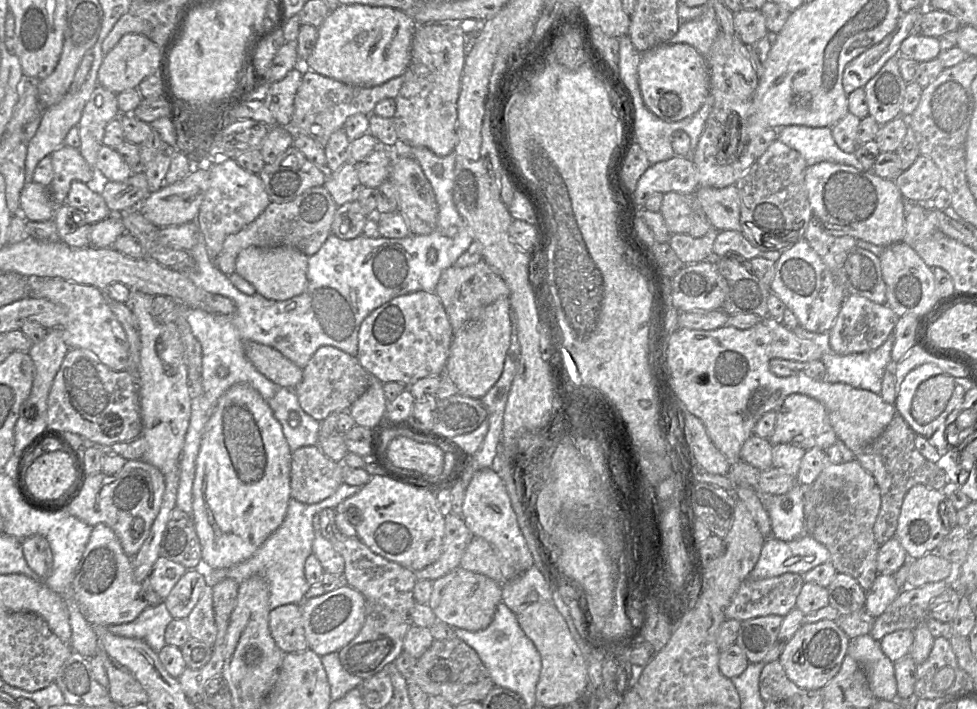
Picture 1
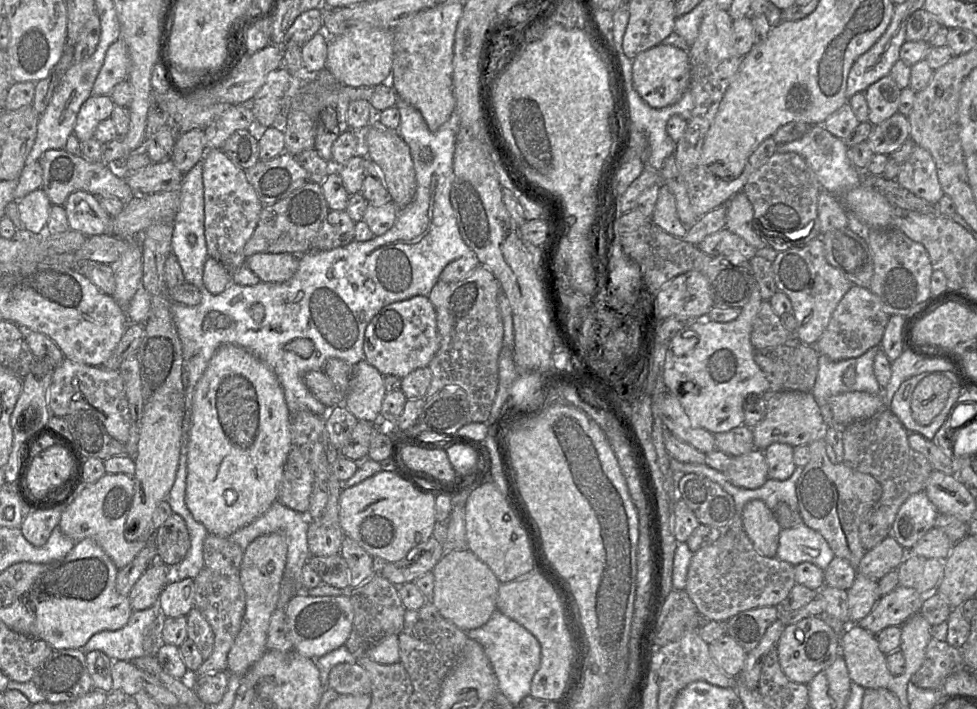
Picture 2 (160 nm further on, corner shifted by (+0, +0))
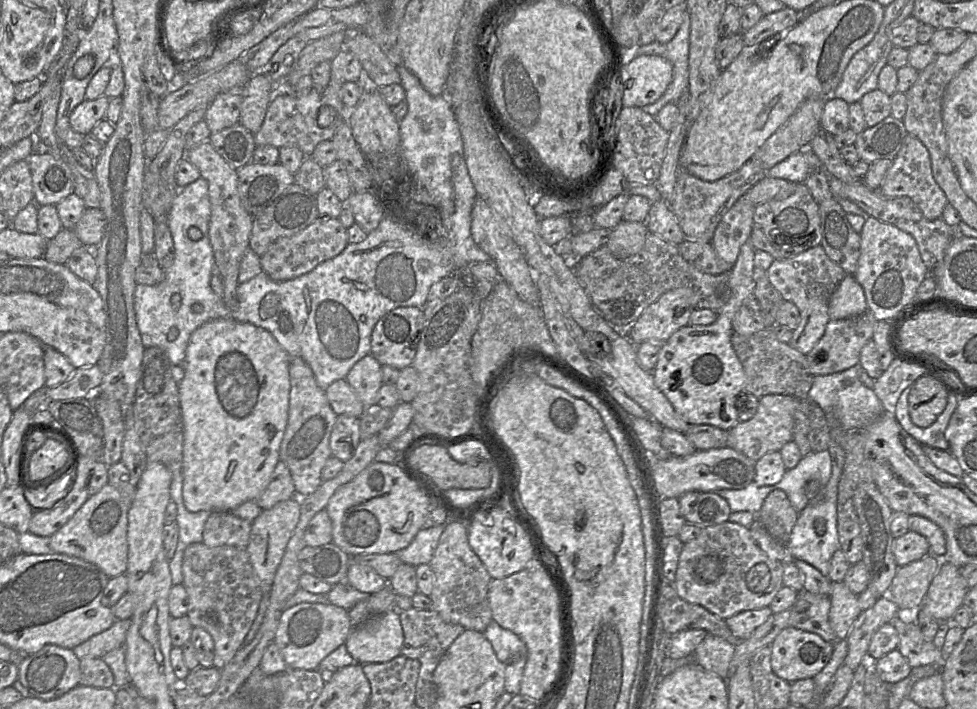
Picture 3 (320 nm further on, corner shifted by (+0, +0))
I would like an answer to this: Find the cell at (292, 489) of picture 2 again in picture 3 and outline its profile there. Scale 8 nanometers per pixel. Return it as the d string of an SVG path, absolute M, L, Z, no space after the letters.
M279 461L264 492L255 500L261 509L270 509L281 501L296 497L296 490L286 464Z

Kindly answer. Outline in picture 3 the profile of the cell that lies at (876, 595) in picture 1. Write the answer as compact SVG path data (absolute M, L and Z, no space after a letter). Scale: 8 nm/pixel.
M832 582L829 622L838 640L845 640L862 609L858 595L852 593L844 582Z

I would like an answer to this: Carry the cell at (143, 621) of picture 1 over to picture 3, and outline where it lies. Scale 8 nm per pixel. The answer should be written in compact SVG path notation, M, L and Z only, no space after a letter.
M131 619L116 620L107 630L90 637L82 644L73 648L79 658L102 658L108 652L123 648Z

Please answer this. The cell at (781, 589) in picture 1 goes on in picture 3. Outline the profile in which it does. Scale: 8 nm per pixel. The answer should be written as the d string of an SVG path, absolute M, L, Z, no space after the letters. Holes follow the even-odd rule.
M726 521L702 528L695 539L684 543L673 586L680 598L727 619L743 611L768 607L783 586L784 561L771 559L756 543L750 529ZM705 555L717 556L722 564L720 577L708 584L696 581L695 565Z

